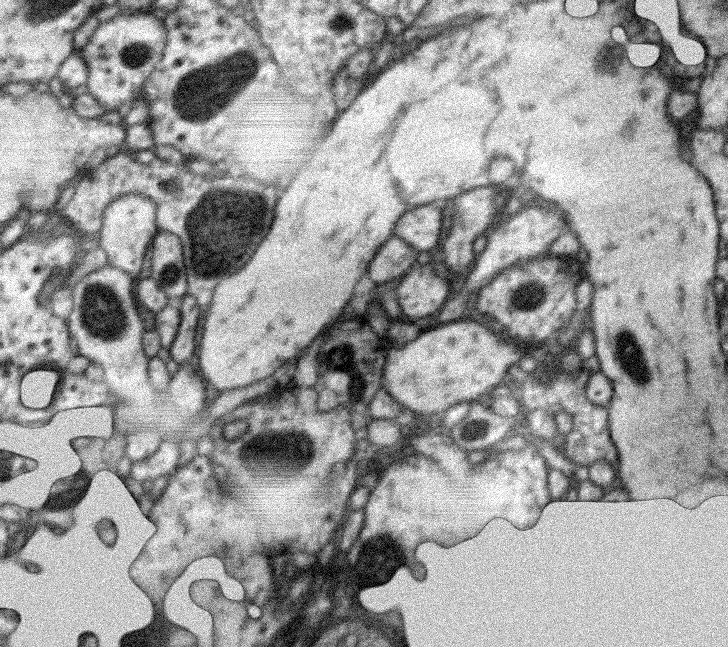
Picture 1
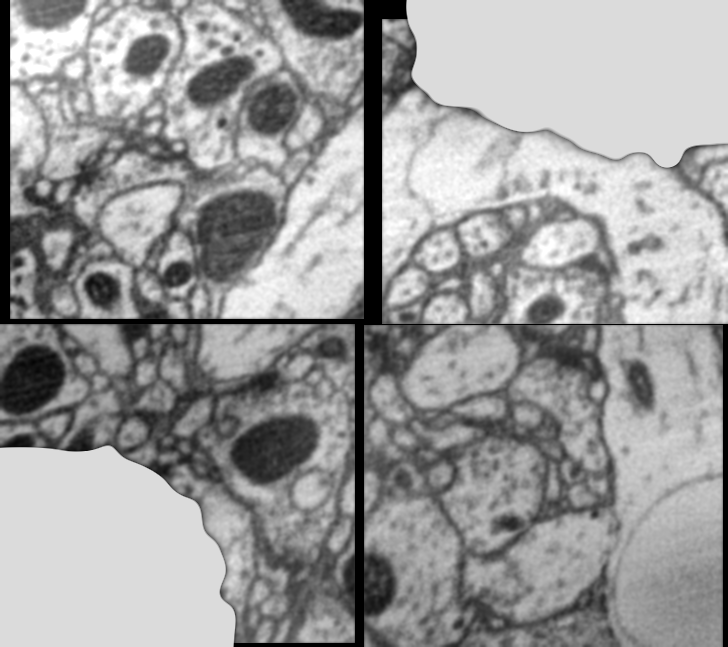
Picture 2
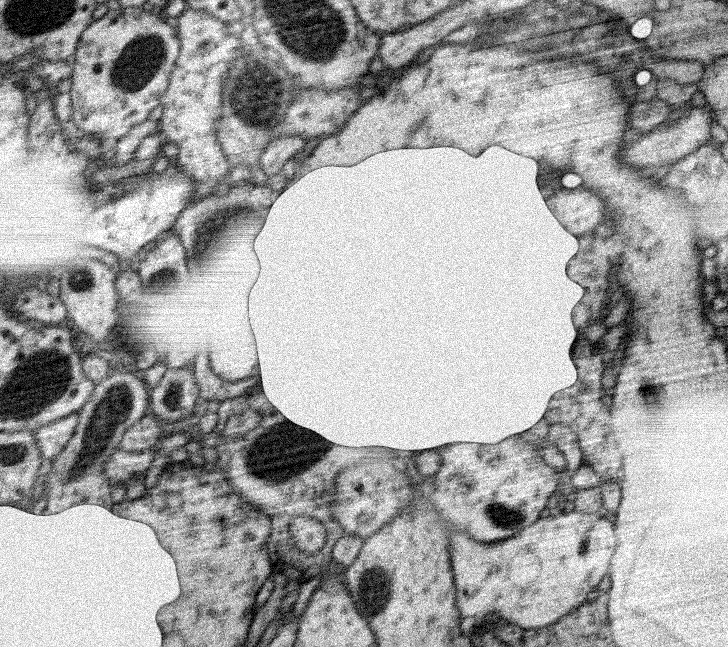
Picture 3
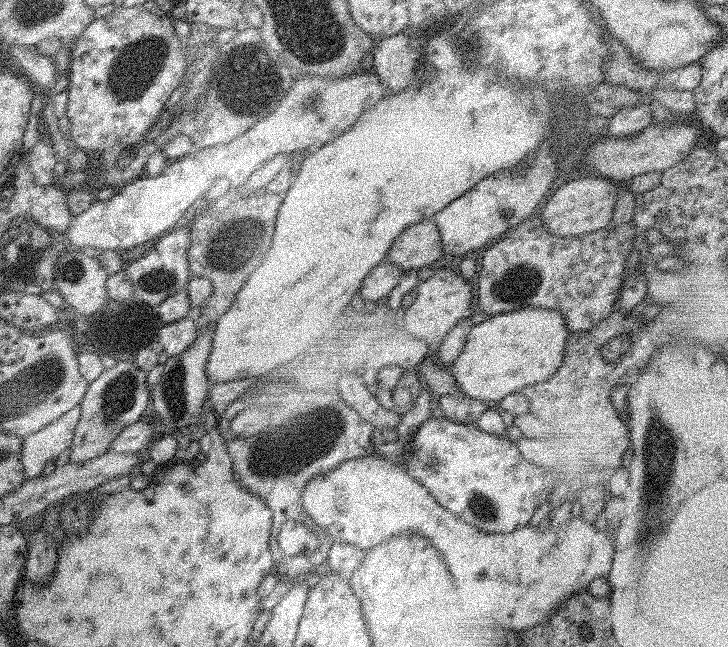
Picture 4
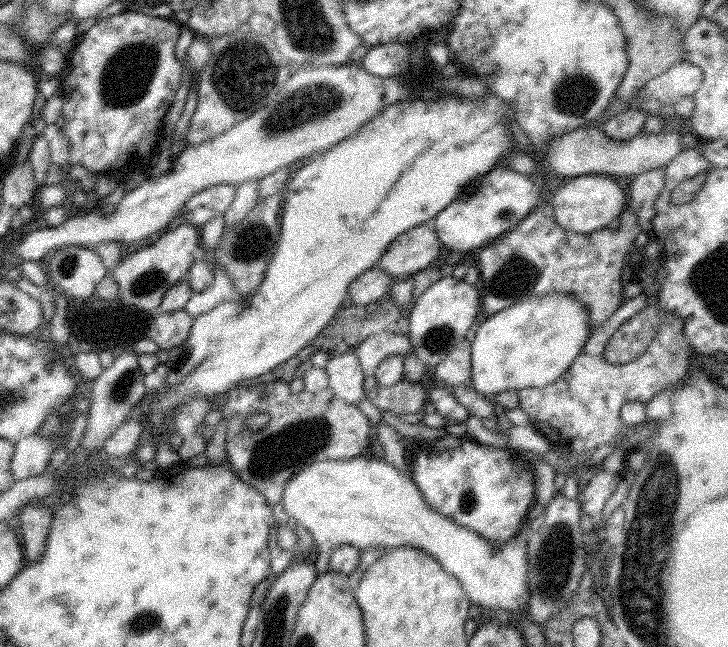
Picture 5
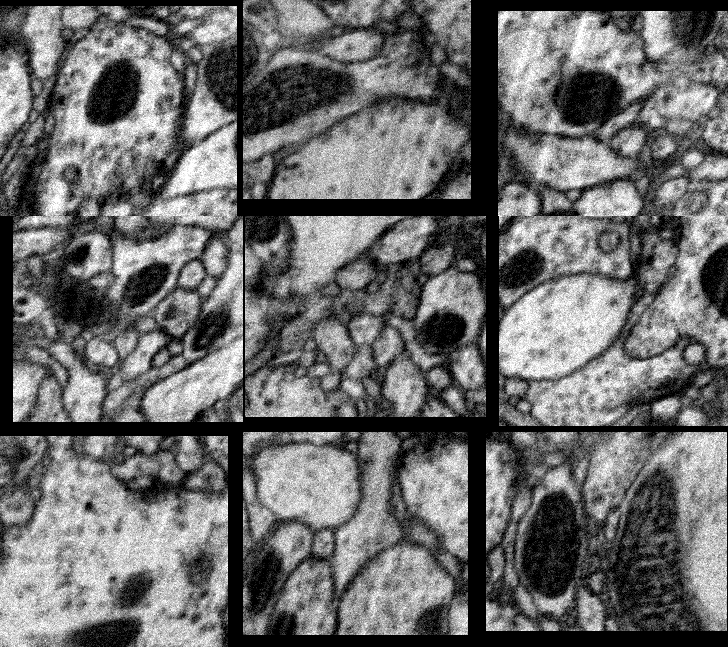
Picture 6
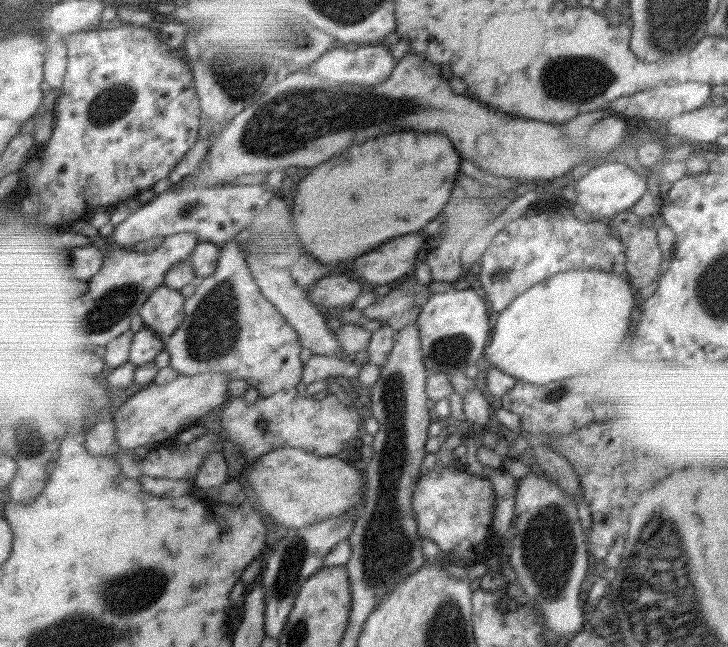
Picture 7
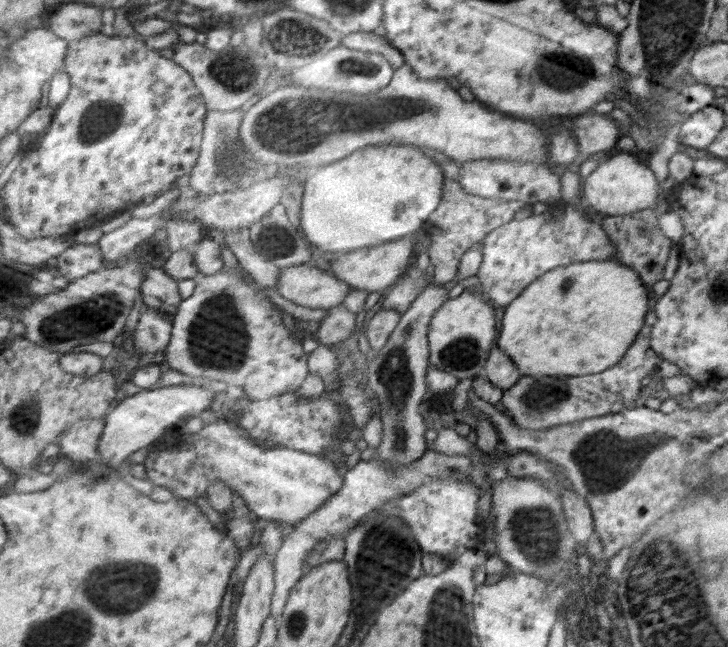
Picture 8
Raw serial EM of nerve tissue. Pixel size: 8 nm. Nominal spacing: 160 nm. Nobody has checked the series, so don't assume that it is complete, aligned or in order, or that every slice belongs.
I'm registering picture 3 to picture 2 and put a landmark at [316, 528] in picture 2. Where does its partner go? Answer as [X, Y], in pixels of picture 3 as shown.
[325, 532]

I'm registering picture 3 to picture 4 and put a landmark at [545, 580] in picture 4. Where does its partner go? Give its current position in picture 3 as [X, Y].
[545, 580]

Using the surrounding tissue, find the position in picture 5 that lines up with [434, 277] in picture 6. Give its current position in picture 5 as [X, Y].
[432, 292]

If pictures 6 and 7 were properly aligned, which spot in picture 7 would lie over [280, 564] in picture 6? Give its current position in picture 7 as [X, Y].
[298, 577]

